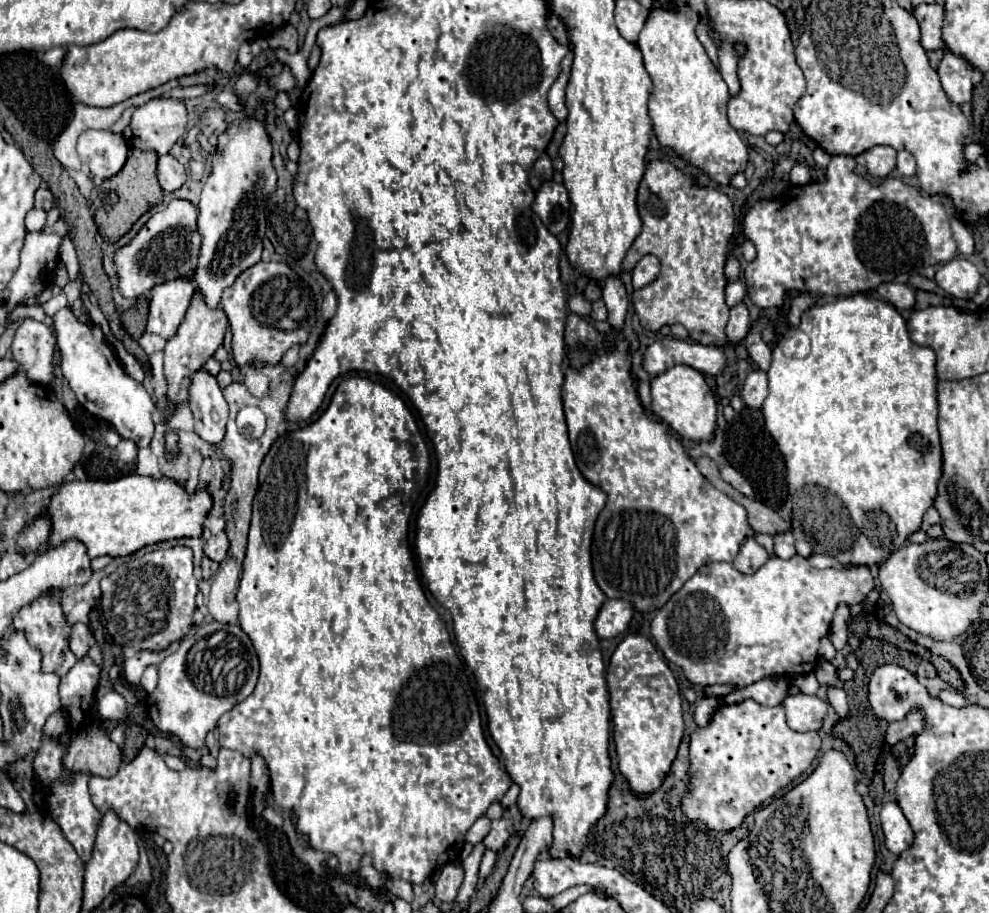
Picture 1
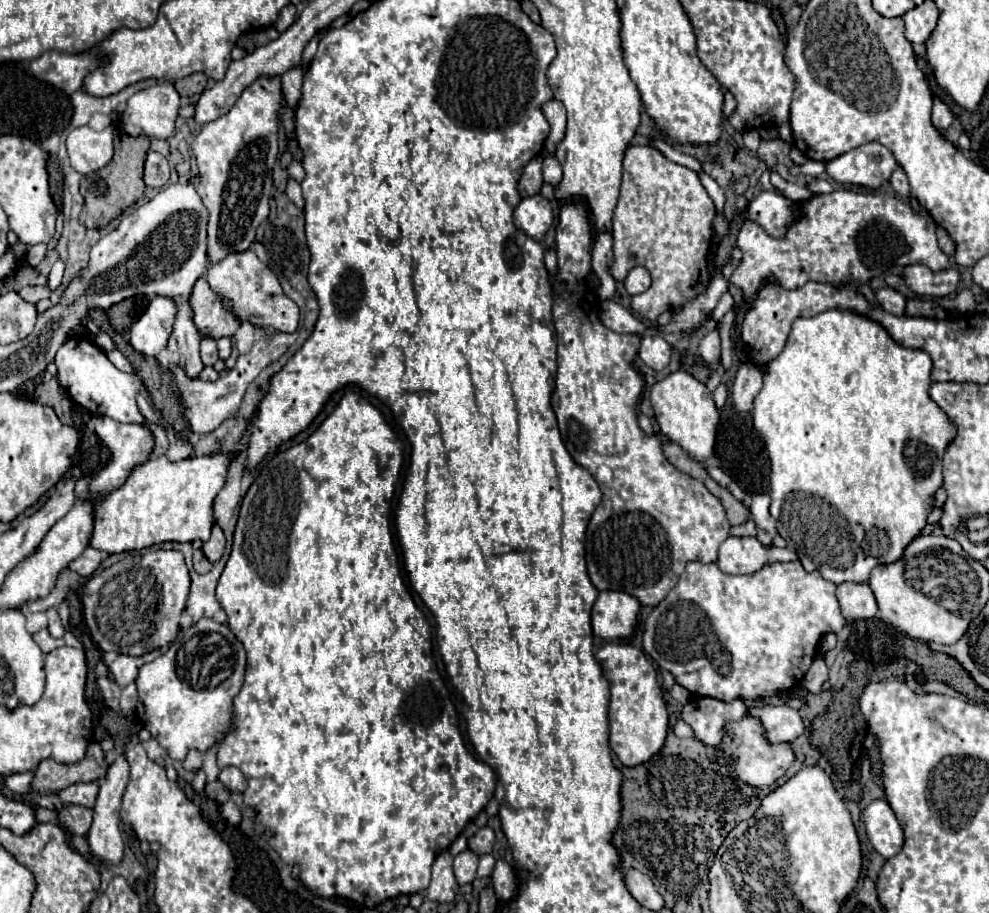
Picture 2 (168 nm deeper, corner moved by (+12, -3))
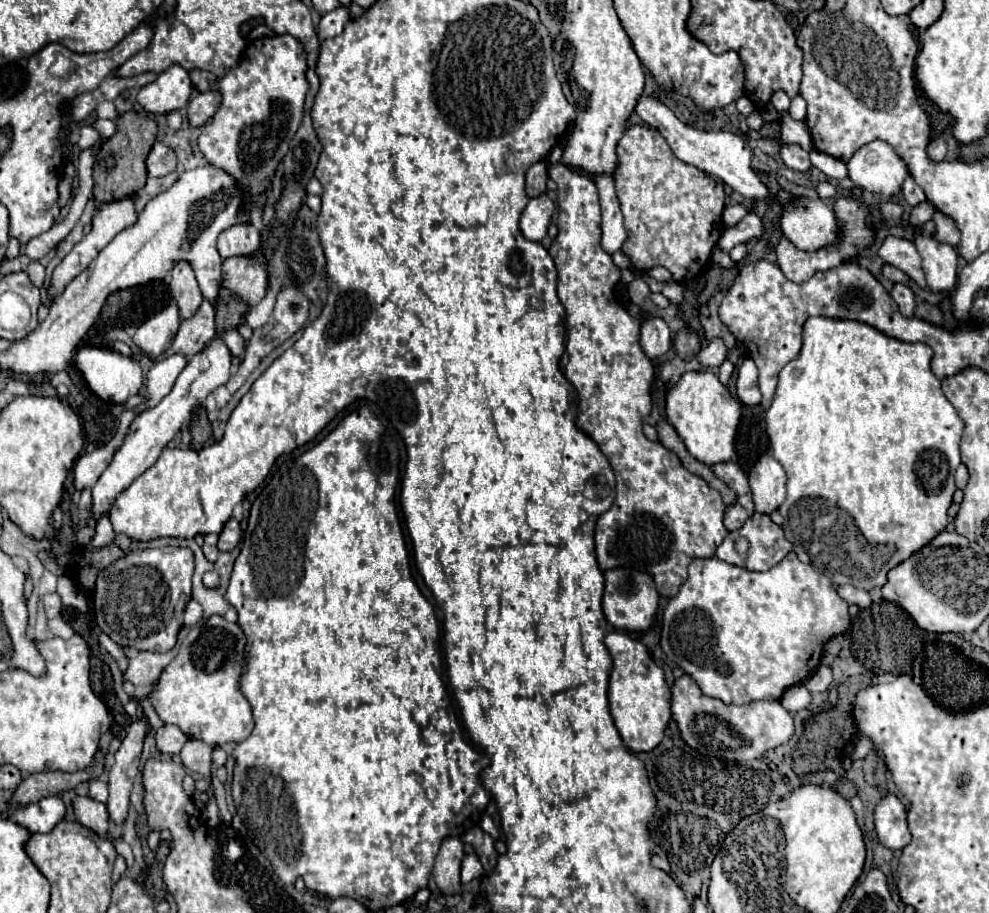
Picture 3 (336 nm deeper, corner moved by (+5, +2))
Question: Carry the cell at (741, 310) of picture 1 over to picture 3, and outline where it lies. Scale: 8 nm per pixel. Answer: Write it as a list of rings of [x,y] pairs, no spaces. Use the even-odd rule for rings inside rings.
[[[721,337],[713,339],[707,347],[703,347],[697,355],[697,361],[703,365],[703,367],[719,367],[723,361],[727,359],[727,347],[723,343]]]

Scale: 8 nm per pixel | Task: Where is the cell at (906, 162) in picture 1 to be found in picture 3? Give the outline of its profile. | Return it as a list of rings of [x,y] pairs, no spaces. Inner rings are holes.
[[[907,175],[905,183],[903,183],[903,197],[905,197],[905,201],[907,201],[909,205],[917,205],[917,203],[925,201],[923,189],[915,183],[915,179],[913,179],[911,175]]]

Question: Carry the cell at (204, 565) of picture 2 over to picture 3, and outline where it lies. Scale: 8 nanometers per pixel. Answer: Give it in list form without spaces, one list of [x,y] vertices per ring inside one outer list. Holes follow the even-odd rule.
[[[207,535],[207,537],[205,537],[203,553],[205,553],[207,561],[211,561],[211,563],[217,561],[217,555],[219,555],[219,551],[217,551],[217,535]]]

